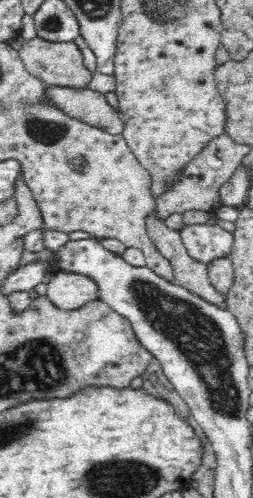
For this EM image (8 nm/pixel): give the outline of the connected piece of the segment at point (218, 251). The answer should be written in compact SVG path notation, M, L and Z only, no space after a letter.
M184 224L179 231L190 257L202 263L231 254L234 237L218 225Z

